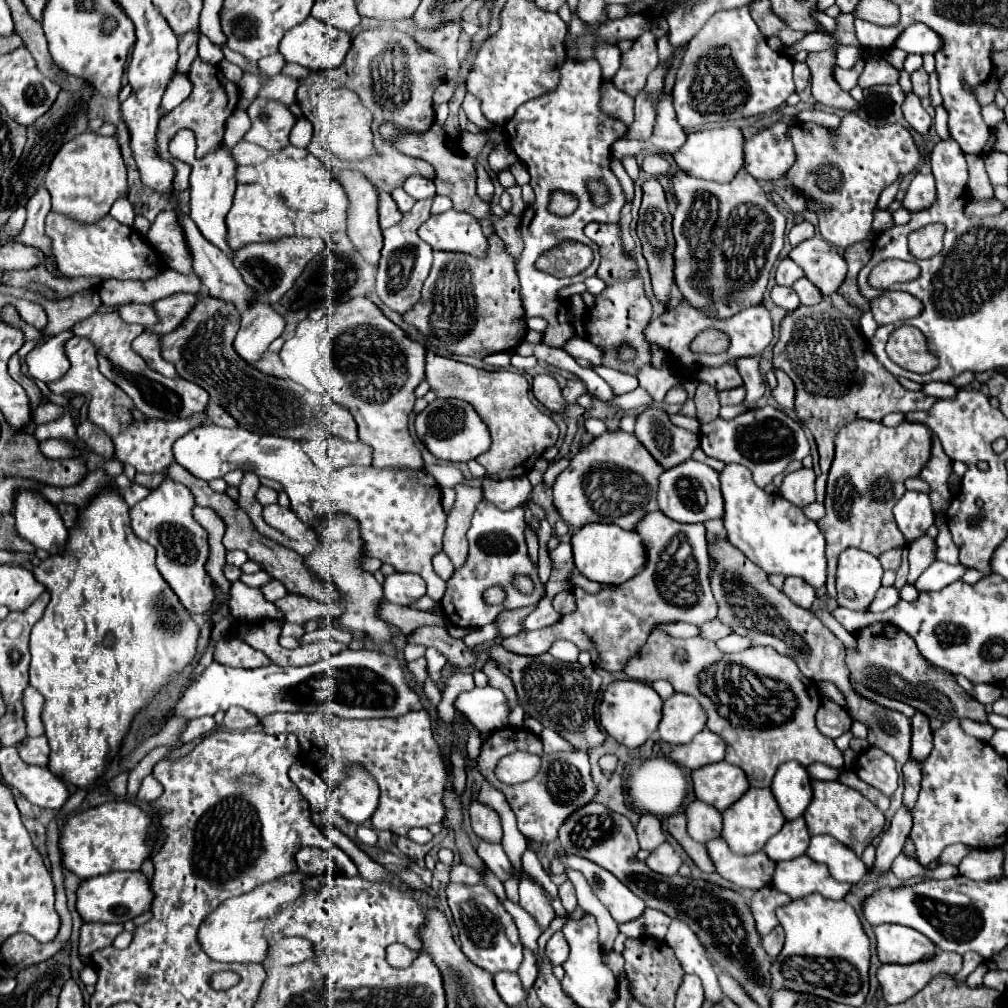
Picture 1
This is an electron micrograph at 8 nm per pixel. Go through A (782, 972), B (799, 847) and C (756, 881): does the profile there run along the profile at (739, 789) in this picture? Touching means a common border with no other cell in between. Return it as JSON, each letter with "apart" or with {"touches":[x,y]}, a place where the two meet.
{"A":"apart","B":"apart","C":"apart"}

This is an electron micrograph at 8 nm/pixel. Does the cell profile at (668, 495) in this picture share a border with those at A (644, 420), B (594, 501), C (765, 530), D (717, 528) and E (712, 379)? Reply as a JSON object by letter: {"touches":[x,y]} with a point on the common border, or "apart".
{"A":{"touches":[677,464]},"B":{"touches":[656,490]},"C":{"touches":[721,495]},"D":{"touches":[712,518]},"E":"apart"}

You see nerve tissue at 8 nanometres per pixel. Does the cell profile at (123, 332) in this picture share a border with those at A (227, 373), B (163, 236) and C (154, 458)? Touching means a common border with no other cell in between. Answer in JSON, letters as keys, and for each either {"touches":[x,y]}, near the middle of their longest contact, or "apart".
{"A":{"touches":[195,384]},"B":"apart","C":{"touches":[126,392]}}

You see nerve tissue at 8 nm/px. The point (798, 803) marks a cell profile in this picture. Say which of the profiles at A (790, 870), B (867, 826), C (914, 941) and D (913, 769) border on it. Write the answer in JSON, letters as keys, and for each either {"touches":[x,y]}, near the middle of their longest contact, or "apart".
{"A":"apart","B":{"touches":[811,797]},"C":"apart","D":"apart"}

